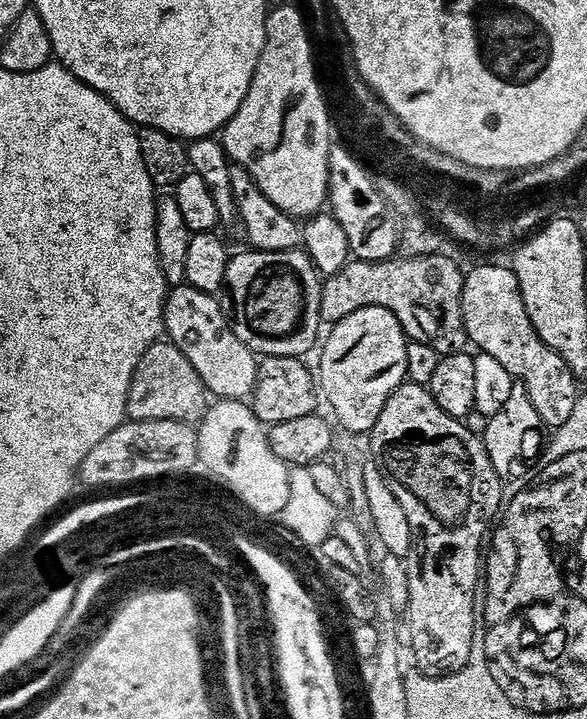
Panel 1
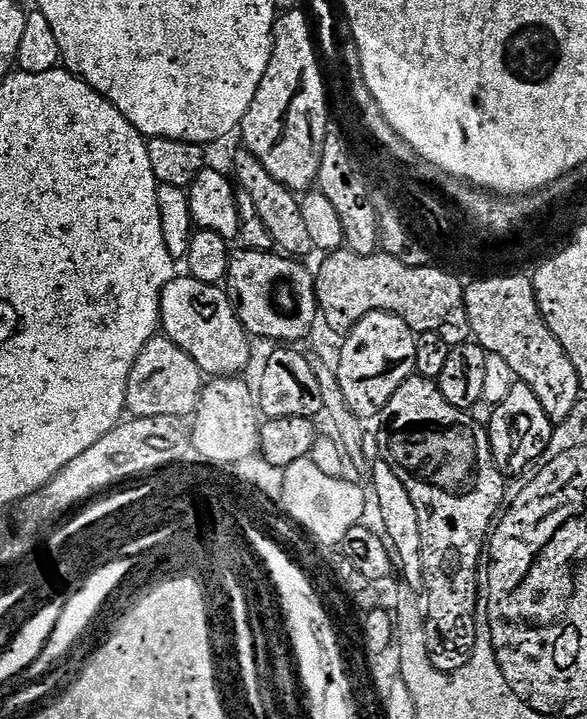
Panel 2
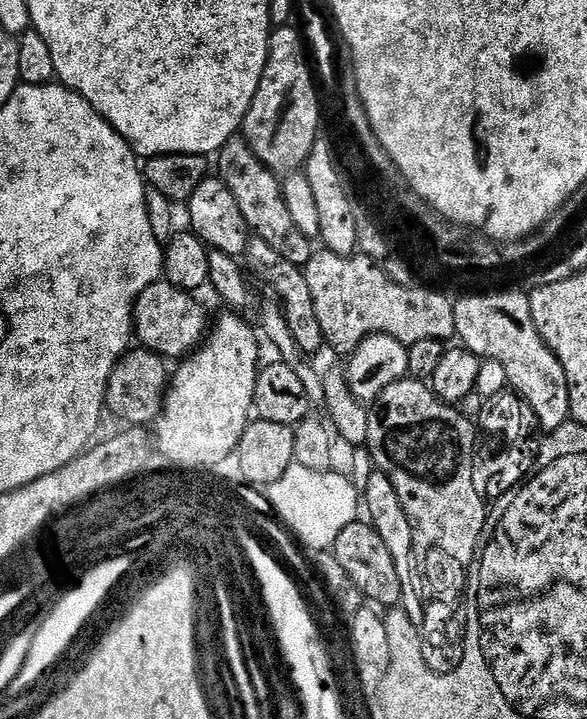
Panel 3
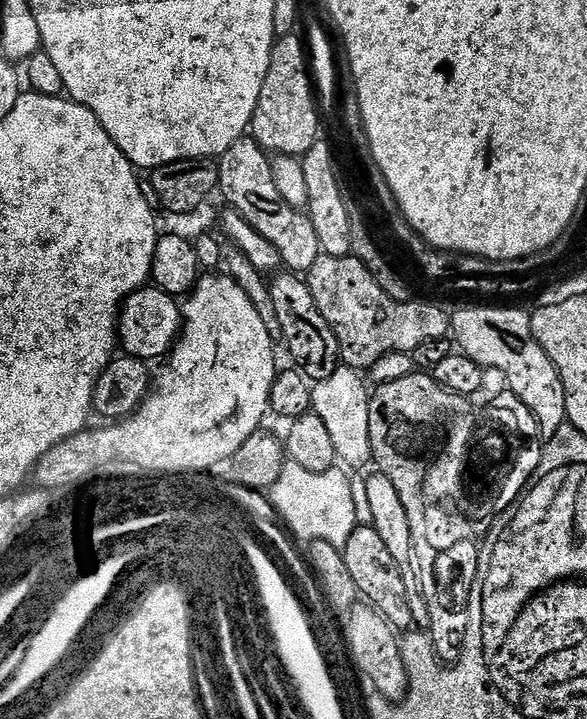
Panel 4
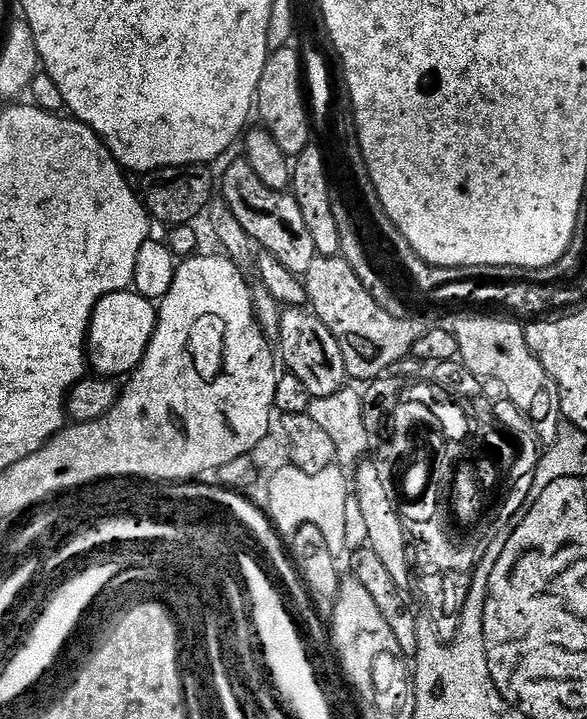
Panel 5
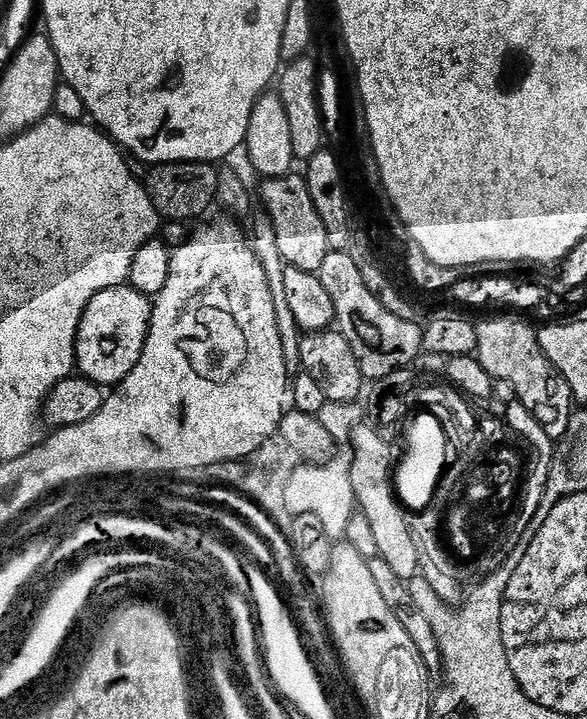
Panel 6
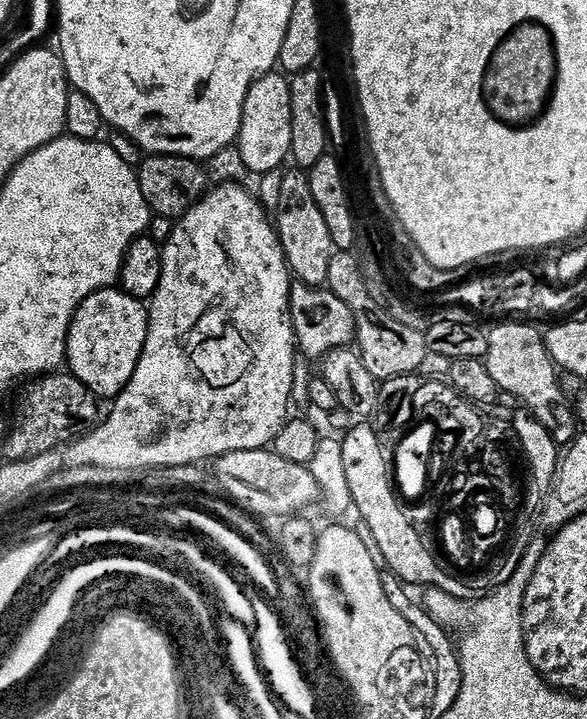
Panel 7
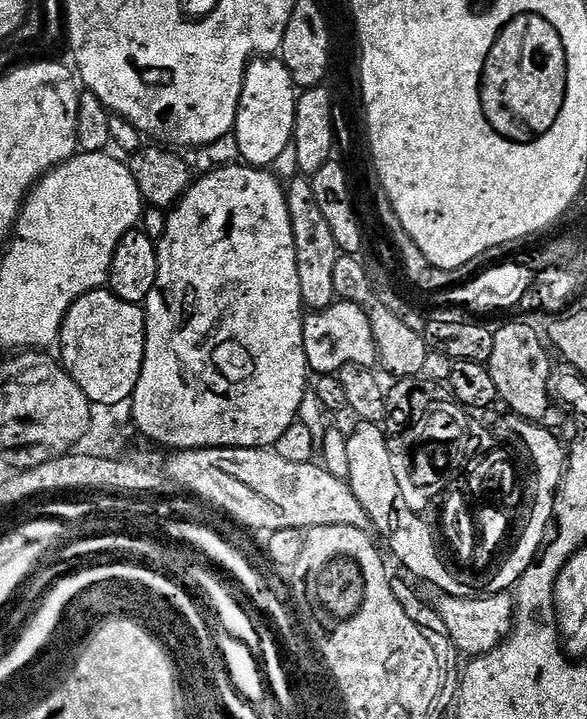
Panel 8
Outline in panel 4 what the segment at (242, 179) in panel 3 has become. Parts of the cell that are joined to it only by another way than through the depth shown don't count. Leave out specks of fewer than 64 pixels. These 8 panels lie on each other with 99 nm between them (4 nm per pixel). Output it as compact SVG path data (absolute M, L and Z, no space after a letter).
M245 134L219 157L219 191L229 200L228 204L239 212L242 219L250 224L264 238L272 243L281 255L285 269L297 274L307 274L314 262L322 255L318 231L312 225L307 211L295 208L278 192L274 182L274 170L269 153L251 135Z

